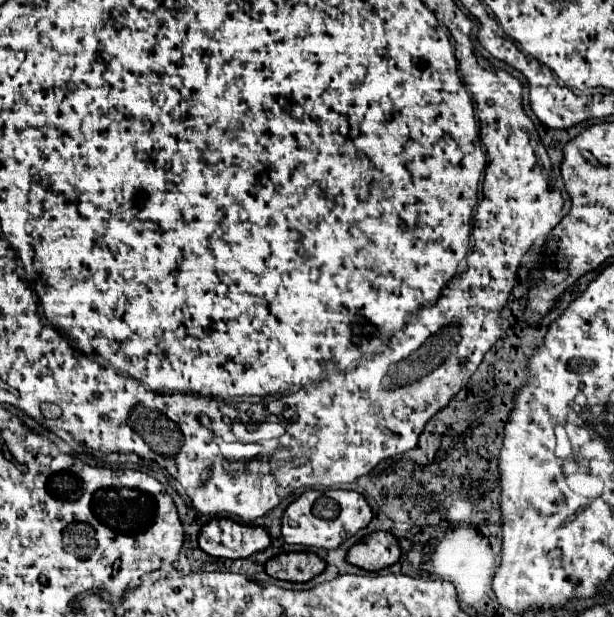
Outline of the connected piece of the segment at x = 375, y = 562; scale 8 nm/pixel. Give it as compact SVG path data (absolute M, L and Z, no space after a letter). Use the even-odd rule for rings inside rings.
M376 531L364 535L348 549L346 561L366 571L380 571L400 559L400 545L392 533Z

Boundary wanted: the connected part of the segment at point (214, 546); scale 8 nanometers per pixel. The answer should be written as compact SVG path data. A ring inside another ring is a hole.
M210 519L198 533L200 549L212 557L244 559L270 545L262 527L250 527L232 519Z

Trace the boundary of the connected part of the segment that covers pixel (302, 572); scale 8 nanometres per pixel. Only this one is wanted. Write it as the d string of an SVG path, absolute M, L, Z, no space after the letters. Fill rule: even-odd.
M280 553L266 563L266 573L274 579L306 583L324 571L326 563L314 553Z

